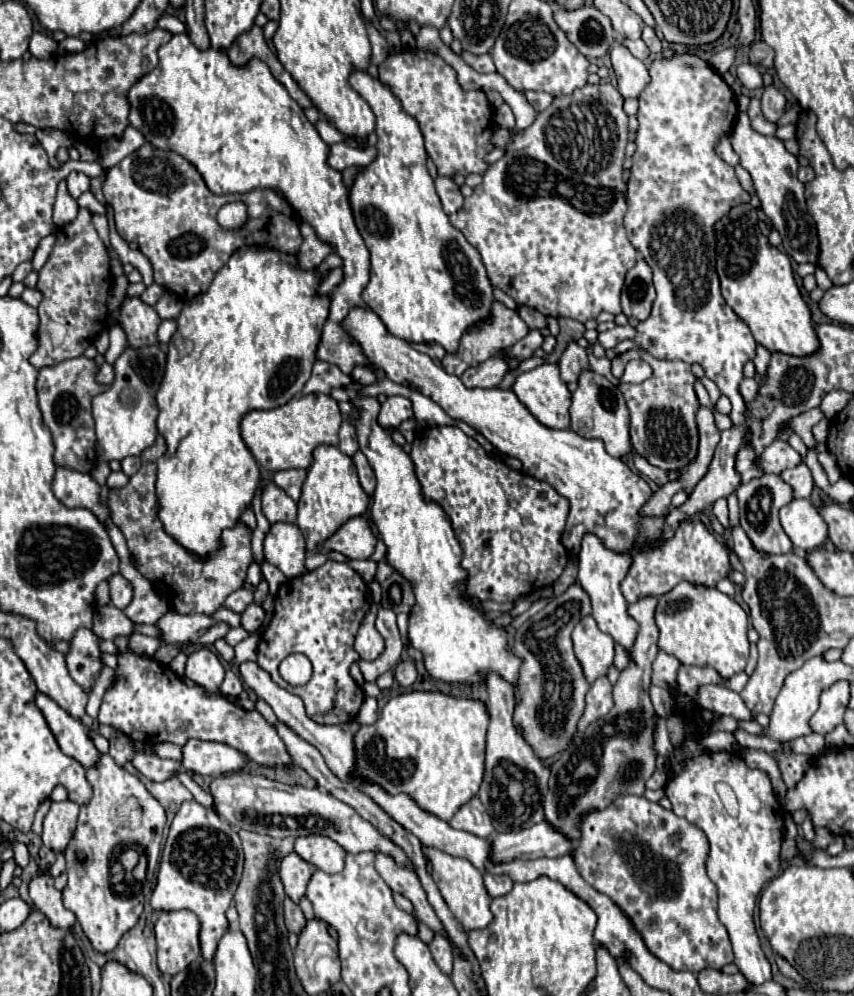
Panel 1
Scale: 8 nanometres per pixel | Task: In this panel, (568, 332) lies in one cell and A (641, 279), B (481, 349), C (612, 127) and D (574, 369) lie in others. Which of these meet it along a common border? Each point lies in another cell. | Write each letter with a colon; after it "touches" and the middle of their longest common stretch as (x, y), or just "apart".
A: apart
B: apart
C: touches (571, 318)
D: touches (565, 350)

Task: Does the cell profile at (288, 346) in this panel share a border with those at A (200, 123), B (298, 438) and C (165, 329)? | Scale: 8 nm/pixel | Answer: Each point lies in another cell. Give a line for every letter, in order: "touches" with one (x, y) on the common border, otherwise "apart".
A: touches (323, 325)
B: touches (244, 440)
C: touches (172, 335)

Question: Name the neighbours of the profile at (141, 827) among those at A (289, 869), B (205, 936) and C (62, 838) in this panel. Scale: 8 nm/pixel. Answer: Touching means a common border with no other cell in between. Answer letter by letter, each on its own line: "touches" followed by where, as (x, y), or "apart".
A: apart
B: touches (159, 856)
C: touches (75, 829)

